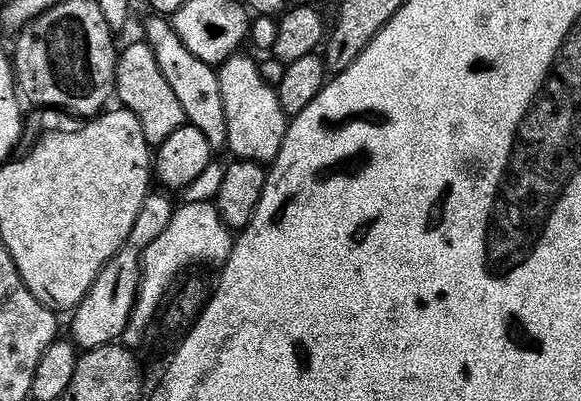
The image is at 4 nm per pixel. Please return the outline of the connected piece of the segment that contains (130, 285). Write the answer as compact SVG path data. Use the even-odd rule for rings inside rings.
M149 192L145 196L141 208L137 208L137 220L133 220L133 228L129 228L129 236L123 241L123 246L103 265L87 295L73 307L69 338L76 347L92 350L94 346L104 346L107 342L116 341L126 328L139 292L143 250L161 235L173 211L173 203L166 198L166 193L163 194Z

